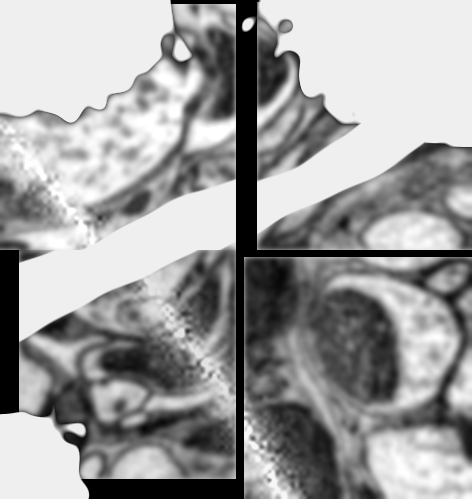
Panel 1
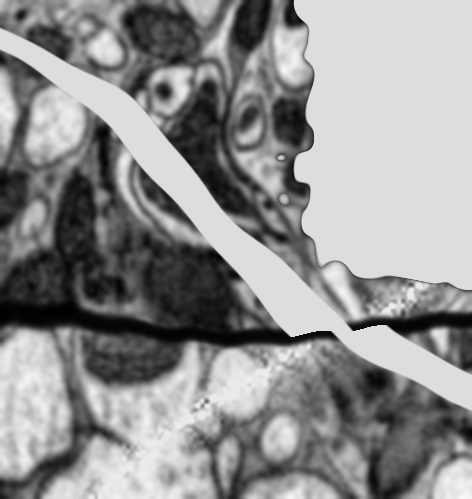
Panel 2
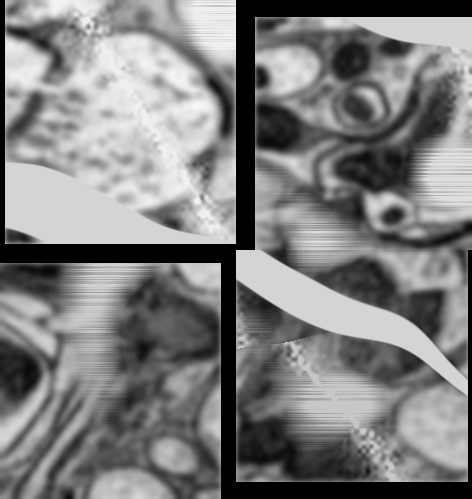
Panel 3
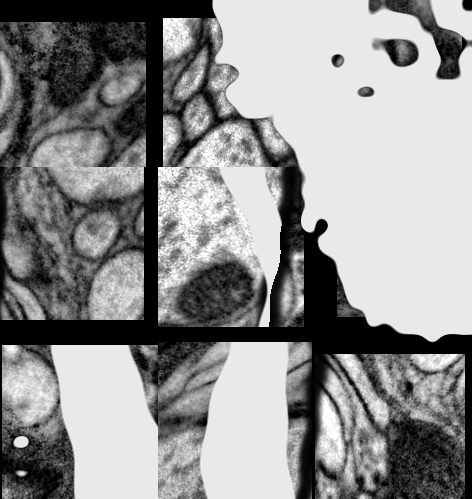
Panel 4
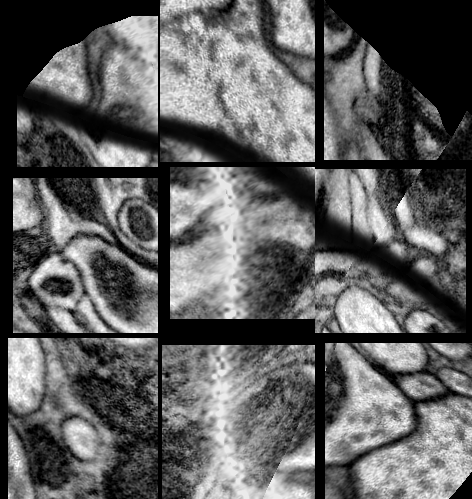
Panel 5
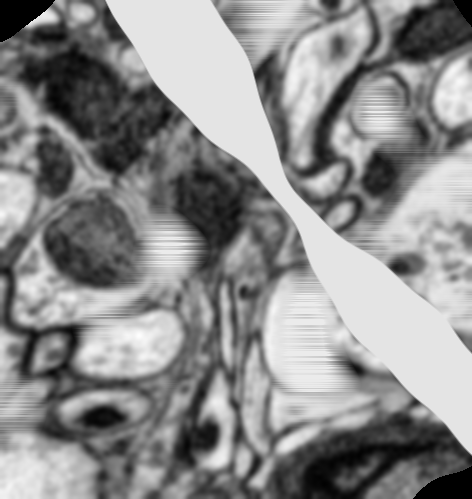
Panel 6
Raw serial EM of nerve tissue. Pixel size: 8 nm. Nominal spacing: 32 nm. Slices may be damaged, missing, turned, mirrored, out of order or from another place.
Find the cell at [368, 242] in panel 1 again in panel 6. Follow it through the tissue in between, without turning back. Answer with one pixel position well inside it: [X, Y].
[134, 345]

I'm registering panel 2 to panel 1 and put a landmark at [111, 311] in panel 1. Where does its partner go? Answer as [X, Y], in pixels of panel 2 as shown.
[253, 91]

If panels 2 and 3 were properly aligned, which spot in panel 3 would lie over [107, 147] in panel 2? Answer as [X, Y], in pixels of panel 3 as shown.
[433, 237]

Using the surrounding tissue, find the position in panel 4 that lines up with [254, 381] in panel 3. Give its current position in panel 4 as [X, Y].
[8, 45]

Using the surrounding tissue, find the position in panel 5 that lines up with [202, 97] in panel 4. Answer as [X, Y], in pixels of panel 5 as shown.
[437, 389]

